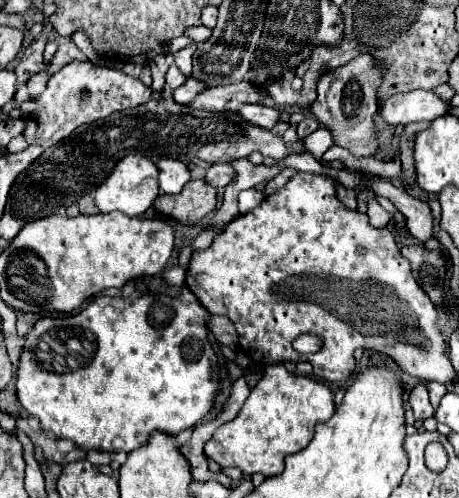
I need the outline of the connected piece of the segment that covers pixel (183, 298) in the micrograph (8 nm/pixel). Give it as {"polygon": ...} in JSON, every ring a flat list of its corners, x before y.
{"polygon":[[182,287,180,295,176,295,176,297,162,295,162,293,158,293,158,295,142,293,138,299,96,297,80,313,74,313,68,317,42,317,40,321,36,321,32,331,26,335,26,343,20,353,18,373,16,373,18,401,30,415,34,415,40,421,42,431,46,431,58,439,70,439,70,441,74,441,74,445,78,445,84,451,94,449,94,451,108,451,108,453,118,453,118,451,130,453,132,449,146,443,146,439,150,437,150,433,154,429,160,429,168,435,176,435,188,427,194,427,210,411,214,395,220,389,220,375,218,375,220,367,218,367,216,353,214,353,208,333,206,333,208,317,210,317,210,313,198,303,198,299,194,297,194,293,188,287]]}

